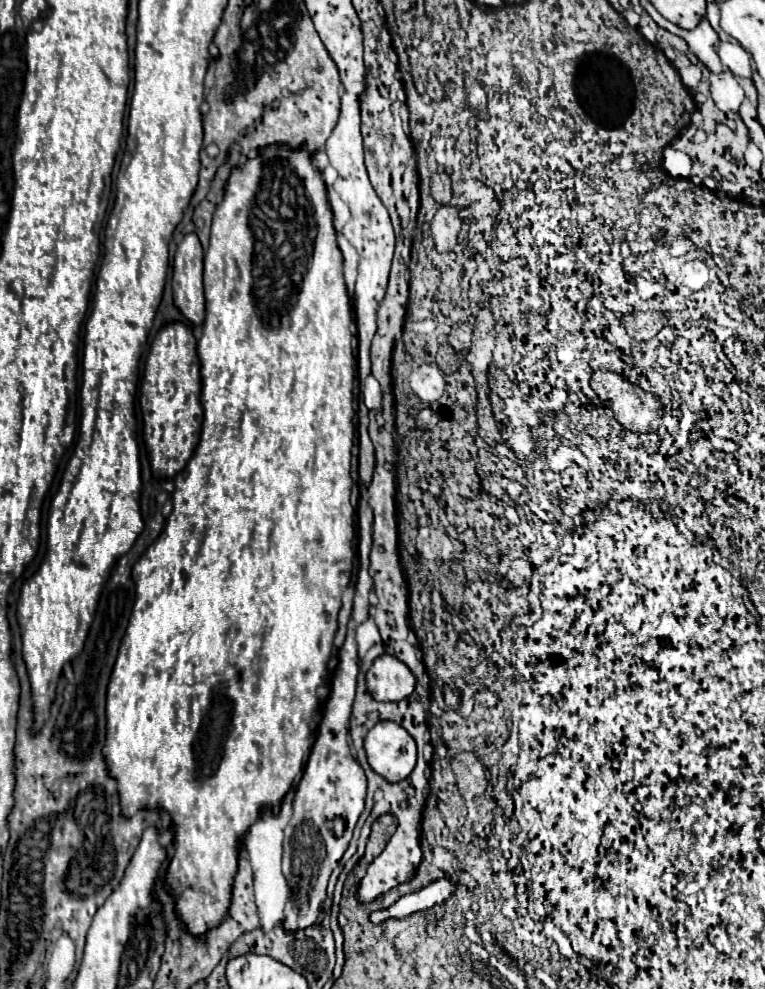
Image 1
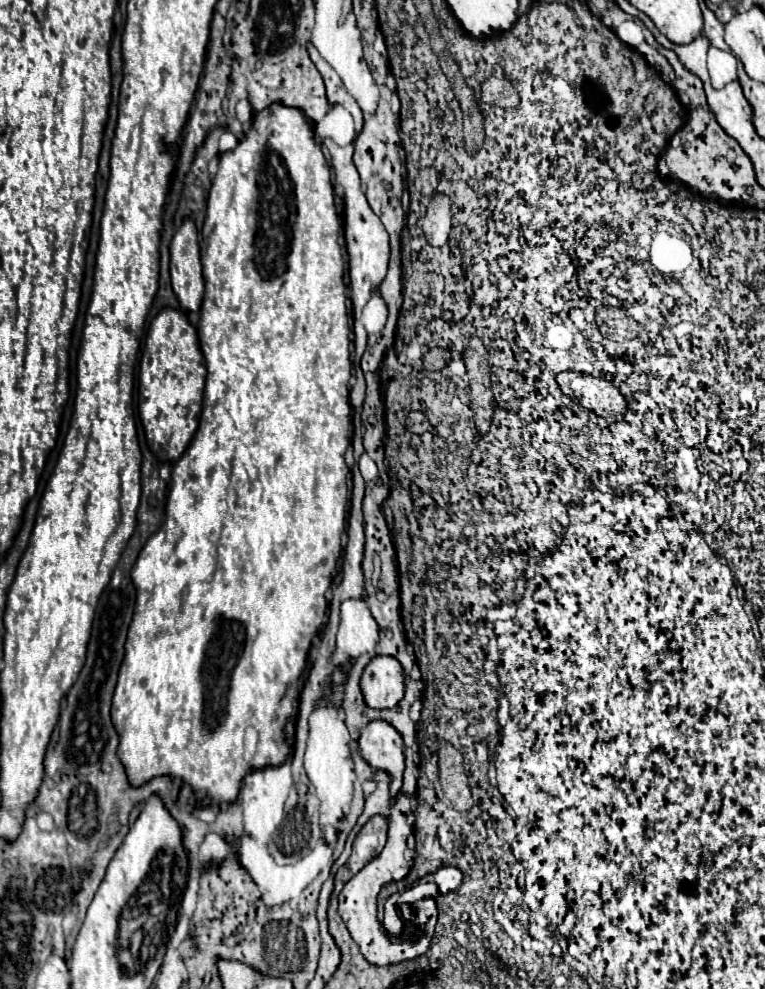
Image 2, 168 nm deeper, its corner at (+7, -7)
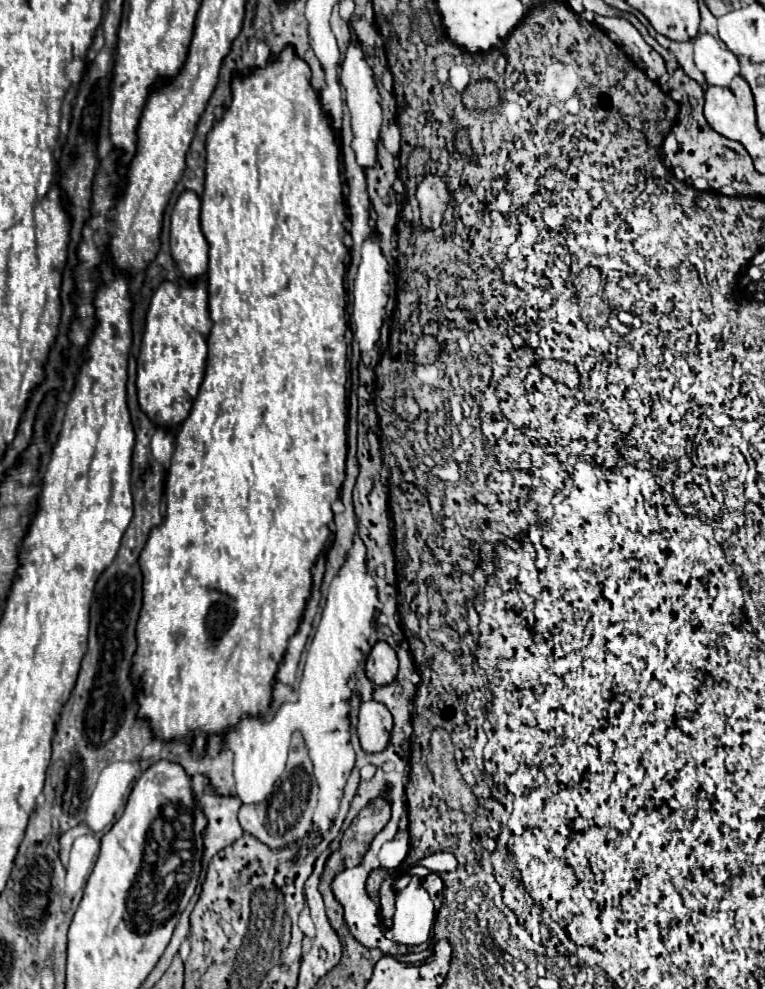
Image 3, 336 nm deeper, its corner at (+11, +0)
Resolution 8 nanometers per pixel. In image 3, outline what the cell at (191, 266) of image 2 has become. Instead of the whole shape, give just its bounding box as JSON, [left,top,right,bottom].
[171,190,209,280]

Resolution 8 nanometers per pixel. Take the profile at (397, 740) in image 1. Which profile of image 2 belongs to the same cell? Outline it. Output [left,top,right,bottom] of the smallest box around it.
[361,721,405,795]

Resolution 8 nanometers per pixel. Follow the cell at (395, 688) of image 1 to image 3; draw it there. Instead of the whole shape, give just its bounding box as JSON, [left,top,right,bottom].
[367,642,397,684]

